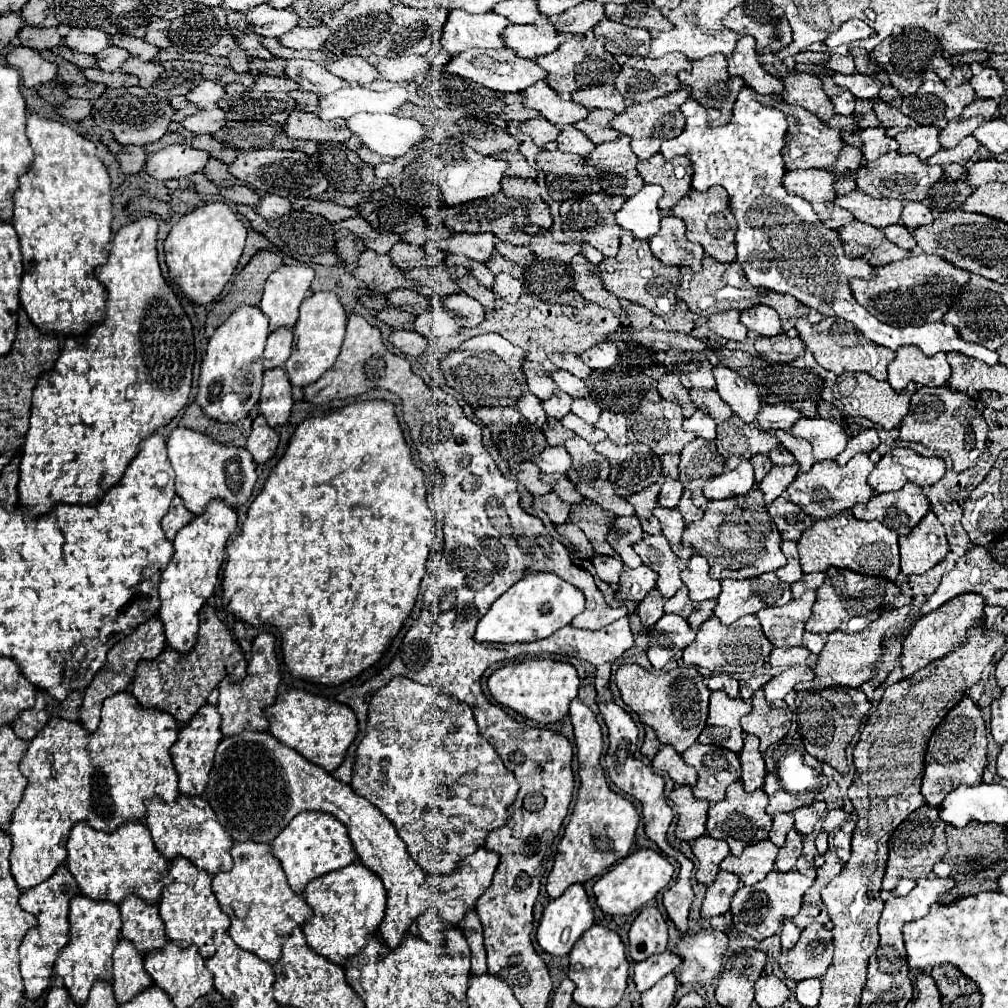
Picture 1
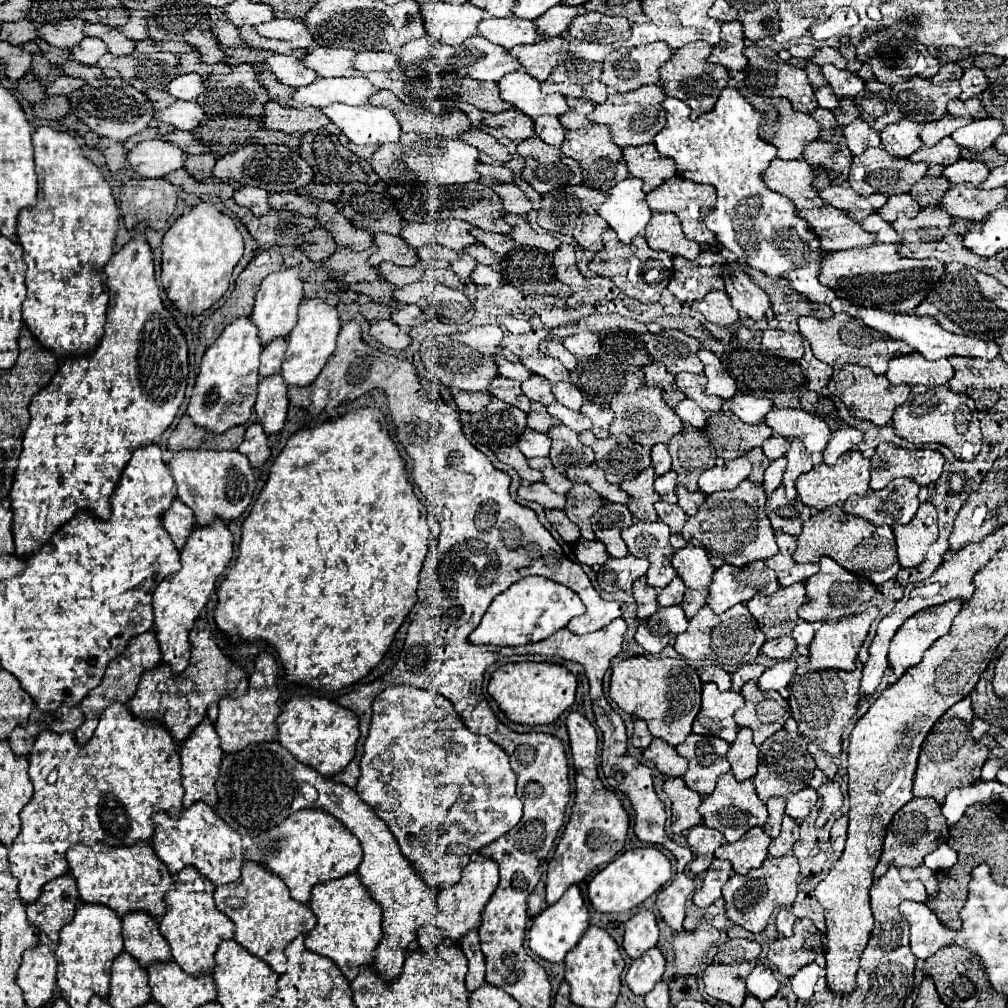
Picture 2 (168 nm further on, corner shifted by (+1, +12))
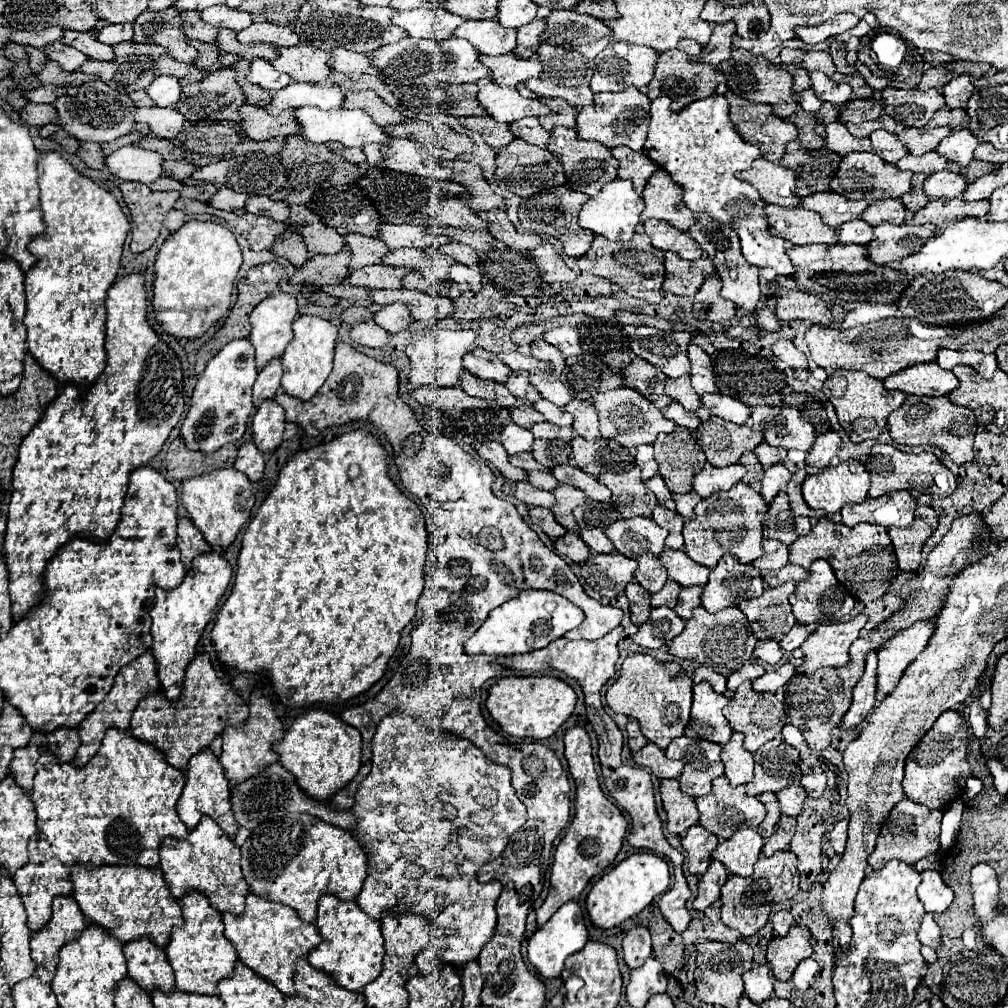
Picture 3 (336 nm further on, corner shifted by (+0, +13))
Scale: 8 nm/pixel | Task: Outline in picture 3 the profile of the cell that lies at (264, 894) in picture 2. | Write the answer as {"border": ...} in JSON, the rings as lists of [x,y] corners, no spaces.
{"border":[[[255,894],[247,896],[245,902],[245,914],[243,916],[223,916],[225,924],[225,938],[237,948],[239,960],[249,966],[255,974],[259,974],[263,980],[277,986],[277,990],[285,996],[295,996],[293,986],[293,974],[295,966],[301,958],[305,958],[311,950],[315,950],[321,944],[321,936],[315,928],[315,924],[307,924],[291,912],[291,908],[263,900]]]}

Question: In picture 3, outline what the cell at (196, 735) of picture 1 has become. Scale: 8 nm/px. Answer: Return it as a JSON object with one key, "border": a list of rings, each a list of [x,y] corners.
{"border":[[[211,748],[195,754],[191,760],[189,760],[189,766],[187,766],[187,782],[185,782],[185,788],[183,788],[183,794],[177,802],[177,814],[179,818],[183,820],[183,824],[187,826],[187,830],[193,830],[199,820],[203,816],[209,816],[213,818],[221,828],[223,832],[233,840],[237,830],[239,830],[239,824],[235,822],[233,818],[233,810],[231,810],[231,802],[229,802],[229,794],[231,794],[231,788],[227,784],[227,778],[223,776],[223,766],[219,764],[219,760],[213,756]]]}

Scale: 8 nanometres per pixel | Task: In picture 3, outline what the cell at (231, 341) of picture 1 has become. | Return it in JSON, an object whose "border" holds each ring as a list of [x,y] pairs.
{"border":[[[233,340],[215,358],[211,358],[205,372],[197,380],[189,412],[181,426],[179,438],[185,442],[185,448],[203,454],[213,454],[221,446],[237,442],[245,434],[249,414],[253,412],[251,394],[255,380],[255,350],[251,348],[249,340]]]}

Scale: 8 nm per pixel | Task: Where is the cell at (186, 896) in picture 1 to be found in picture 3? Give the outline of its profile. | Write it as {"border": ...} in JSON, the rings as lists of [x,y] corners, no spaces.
{"border":[[[189,892],[183,902],[183,918],[185,926],[175,928],[169,946],[165,948],[167,960],[175,972],[175,988],[187,994],[205,994],[217,996],[217,984],[223,978],[231,978],[237,962],[235,946],[223,936],[223,920],[221,914],[211,908],[209,900],[201,892]]]}

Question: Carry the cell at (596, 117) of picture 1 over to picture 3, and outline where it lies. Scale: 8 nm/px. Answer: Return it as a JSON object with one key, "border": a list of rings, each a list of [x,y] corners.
{"border":[[[539,98],[539,100],[551,108],[551,112],[547,116],[539,116],[539,122],[545,130],[553,130],[557,126],[575,128],[577,110],[571,108],[565,100],[559,100],[559,98]]]}

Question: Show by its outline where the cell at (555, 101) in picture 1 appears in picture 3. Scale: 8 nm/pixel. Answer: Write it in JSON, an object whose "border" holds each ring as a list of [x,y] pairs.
{"border":[[[491,82],[481,86],[477,100],[495,122],[511,124],[525,116],[547,114],[547,106],[541,104],[537,98],[523,98],[517,88],[499,88]]]}

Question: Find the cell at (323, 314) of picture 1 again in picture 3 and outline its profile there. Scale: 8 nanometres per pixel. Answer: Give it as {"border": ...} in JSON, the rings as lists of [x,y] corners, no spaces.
{"border":[[[299,316],[293,322],[293,340],[287,346],[285,354],[281,356],[283,364],[283,378],[281,378],[281,388],[285,394],[299,398],[303,402],[311,400],[315,392],[321,388],[321,384],[327,380],[331,368],[333,368],[333,350],[337,342],[337,328],[315,316]]]}

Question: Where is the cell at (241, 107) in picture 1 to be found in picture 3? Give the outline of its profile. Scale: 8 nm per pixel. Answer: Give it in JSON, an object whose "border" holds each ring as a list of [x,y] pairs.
{"border":[[[229,68],[211,72],[203,80],[183,88],[183,94],[175,108],[187,122],[201,120],[227,120],[239,122],[239,106],[245,104],[239,84]]]}

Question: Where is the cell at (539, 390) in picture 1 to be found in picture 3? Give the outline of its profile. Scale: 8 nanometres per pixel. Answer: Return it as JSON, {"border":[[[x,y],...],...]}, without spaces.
{"border":[[[473,348],[463,356],[463,368],[469,370],[473,376],[483,380],[505,380],[511,374],[511,368],[505,366],[499,356],[493,352],[487,352],[483,348]]]}

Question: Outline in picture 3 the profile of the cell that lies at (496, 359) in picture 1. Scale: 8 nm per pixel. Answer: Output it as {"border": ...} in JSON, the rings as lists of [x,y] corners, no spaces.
{"border":[[[433,330],[421,340],[409,344],[403,352],[409,358],[409,382],[413,386],[459,386],[459,372],[463,372],[463,354],[473,350],[477,332],[473,330]]]}

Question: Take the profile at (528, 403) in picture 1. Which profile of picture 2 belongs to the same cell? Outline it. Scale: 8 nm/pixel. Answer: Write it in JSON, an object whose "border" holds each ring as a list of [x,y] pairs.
{"border":[[[498,377],[498,379],[494,379],[494,385],[490,385],[488,391],[492,395],[496,395],[498,399],[502,399],[502,401],[506,401],[506,403],[510,403],[510,405],[526,411],[526,413],[530,411],[530,399],[524,397],[520,383],[514,381],[514,379]]]}

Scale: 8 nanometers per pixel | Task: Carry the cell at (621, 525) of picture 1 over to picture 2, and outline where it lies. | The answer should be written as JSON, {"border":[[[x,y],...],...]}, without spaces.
{"border":[[[606,503],[598,511],[598,515],[594,515],[590,519],[598,541],[602,541],[606,545],[610,557],[626,557],[626,555],[630,555],[628,547],[624,545],[624,539],[620,535],[622,533],[622,525],[624,525],[622,517],[632,517],[632,513],[630,513],[630,509],[626,505]]]}

